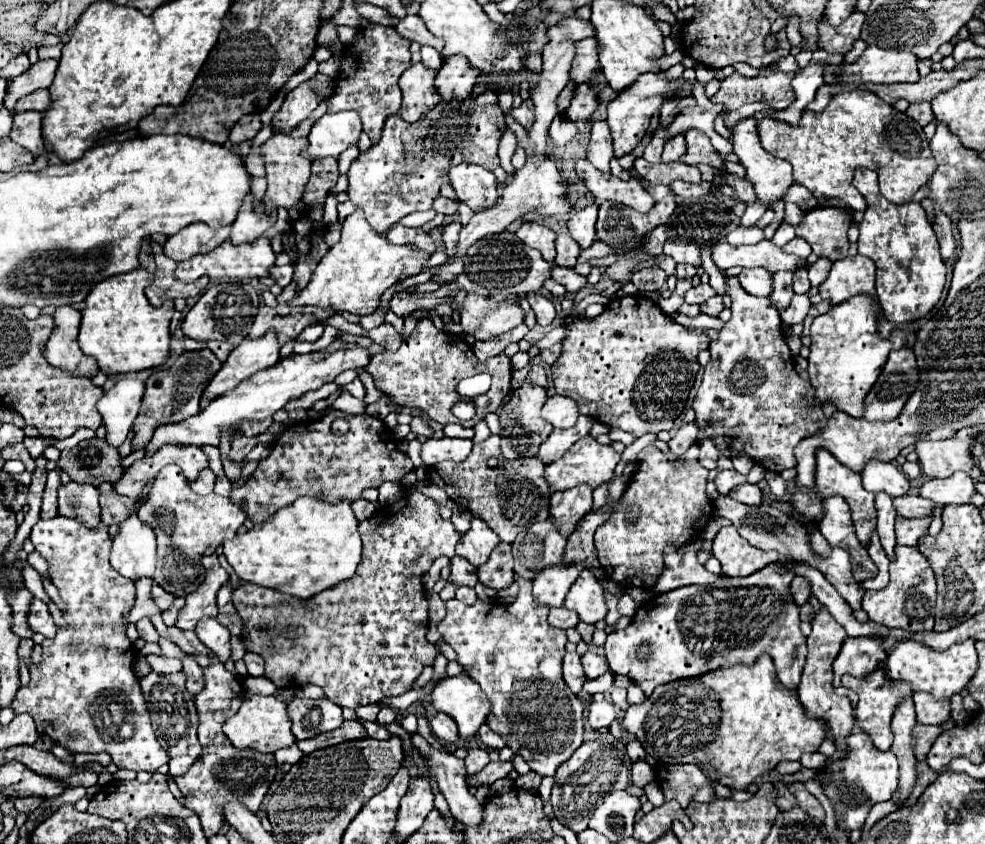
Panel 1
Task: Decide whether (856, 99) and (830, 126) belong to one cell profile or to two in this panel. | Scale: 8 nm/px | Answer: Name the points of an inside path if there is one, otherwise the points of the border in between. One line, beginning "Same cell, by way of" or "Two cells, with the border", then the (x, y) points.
Same cell, by way of (852, 120)

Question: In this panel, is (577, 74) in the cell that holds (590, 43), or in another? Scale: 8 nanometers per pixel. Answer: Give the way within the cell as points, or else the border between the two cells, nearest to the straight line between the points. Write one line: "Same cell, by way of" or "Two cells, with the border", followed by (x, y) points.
Same cell, by way of (588, 61)

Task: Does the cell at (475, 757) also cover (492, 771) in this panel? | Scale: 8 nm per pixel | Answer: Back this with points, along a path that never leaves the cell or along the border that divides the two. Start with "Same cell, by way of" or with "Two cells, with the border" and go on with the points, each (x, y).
Two cells, with the border (467, 778), (476, 776), (481, 770), (483, 770), (483, 768), (486, 766), (486, 763), (489, 763), (490, 761)

